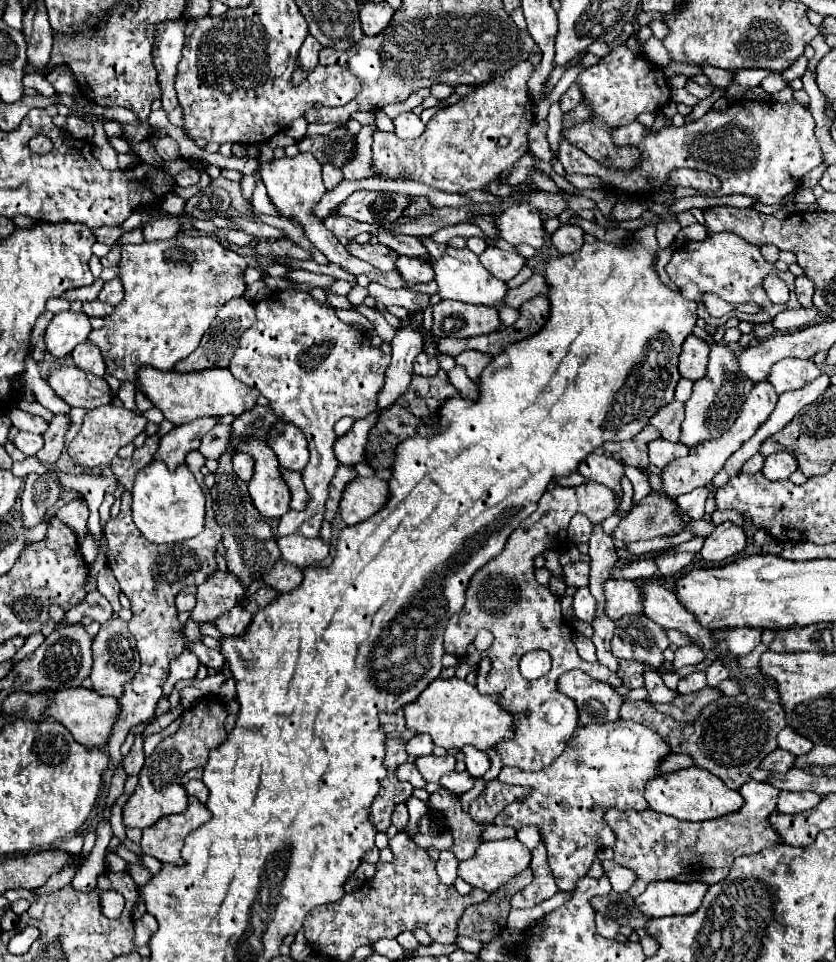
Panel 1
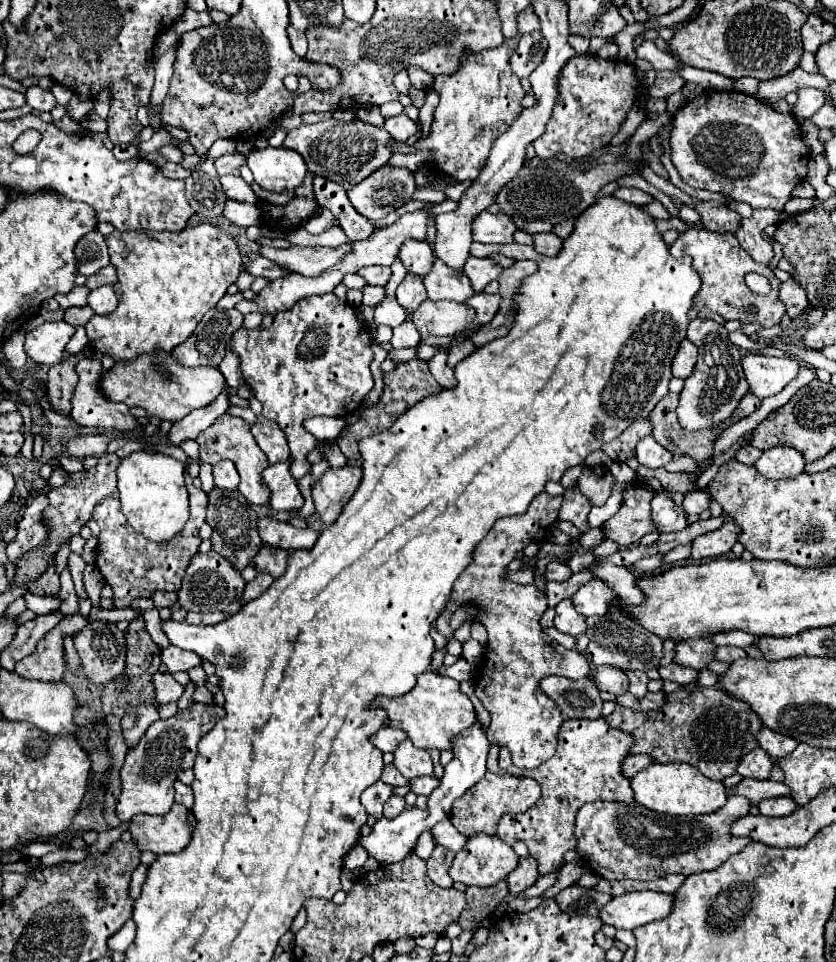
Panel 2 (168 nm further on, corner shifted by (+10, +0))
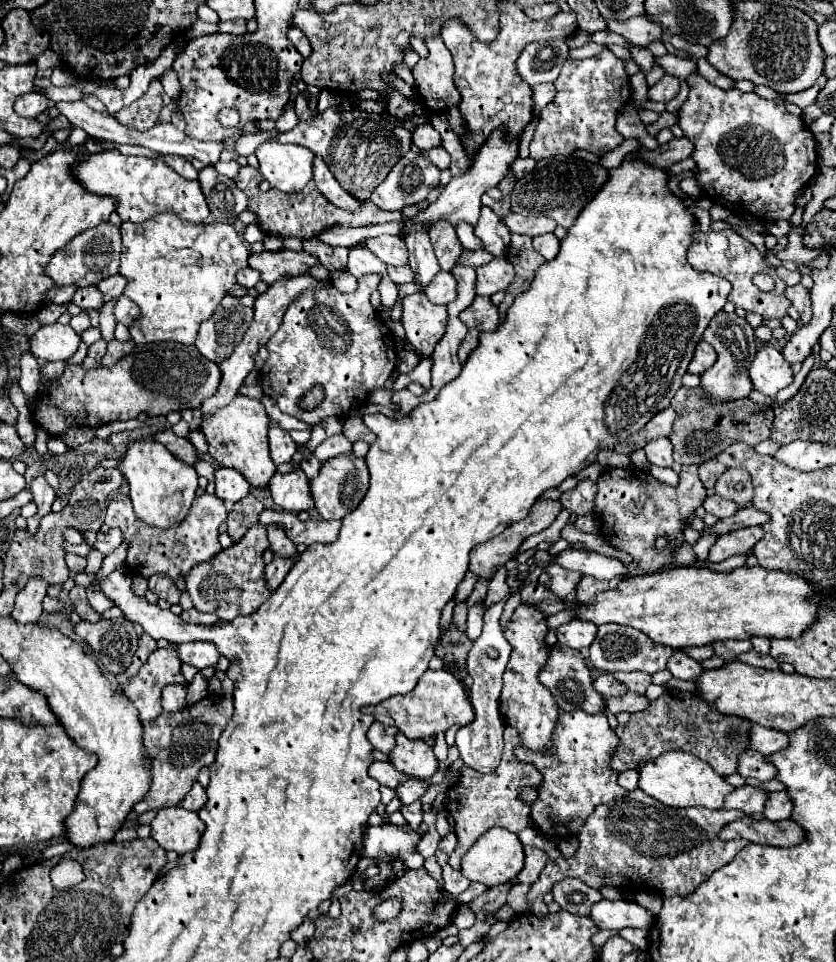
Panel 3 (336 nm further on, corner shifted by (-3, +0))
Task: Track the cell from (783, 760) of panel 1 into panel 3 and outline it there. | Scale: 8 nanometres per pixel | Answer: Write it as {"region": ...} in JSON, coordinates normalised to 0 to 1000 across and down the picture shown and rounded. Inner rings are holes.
{"region":[[[895,780],[892,784],[888,784],[888,788],[883,790],[883,802],[890,809],[904,809],[909,813],[919,813],[931,805],[928,796],[904,780]]]}

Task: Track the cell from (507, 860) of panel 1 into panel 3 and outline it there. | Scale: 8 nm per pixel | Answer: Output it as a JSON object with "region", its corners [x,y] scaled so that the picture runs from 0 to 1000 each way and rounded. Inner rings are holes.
{"region":[[[586,861],[581,867],[577,867],[567,879],[555,888],[553,892],[553,909],[565,917],[577,917],[584,923],[605,919],[608,915],[617,913],[620,906],[627,900],[627,884],[624,875],[617,867],[600,863],[600,861]]]}

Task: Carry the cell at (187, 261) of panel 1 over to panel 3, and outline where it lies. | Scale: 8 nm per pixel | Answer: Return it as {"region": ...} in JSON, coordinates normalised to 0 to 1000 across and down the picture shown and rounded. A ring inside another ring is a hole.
{"region":[[[189,222],[179,231],[160,233],[148,231],[146,241],[146,272],[144,285],[153,291],[148,306],[167,318],[167,328],[158,335],[156,347],[163,358],[182,356],[213,356],[232,358],[237,341],[249,333],[261,320],[263,312],[282,297],[282,283],[297,277],[299,260],[294,249],[287,247],[280,235],[275,233],[225,233],[203,222]]]}

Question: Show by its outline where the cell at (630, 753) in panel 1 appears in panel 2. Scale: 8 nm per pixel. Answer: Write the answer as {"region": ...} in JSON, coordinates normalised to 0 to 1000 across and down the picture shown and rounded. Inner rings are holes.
{"region":[[[721,746],[714,748],[676,748],[669,759],[666,782],[638,800],[616,798],[609,782],[597,780],[597,796],[616,807],[635,807],[647,817],[647,830],[626,846],[606,846],[594,857],[594,869],[604,877],[618,873],[628,875],[638,892],[645,896],[645,909],[652,911],[671,902],[673,888],[688,881],[690,871],[685,869],[688,846],[702,834],[728,832],[728,834],[757,834],[755,813],[743,805],[743,792],[752,784],[757,767],[752,763],[726,755]]]}

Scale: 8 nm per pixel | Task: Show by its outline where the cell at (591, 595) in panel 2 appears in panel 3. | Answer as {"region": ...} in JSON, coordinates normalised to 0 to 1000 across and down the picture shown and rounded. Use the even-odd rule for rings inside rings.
{"region":[[[699,599],[699,601],[694,603],[691,611],[689,611],[689,620],[691,620],[691,624],[694,624],[696,628],[703,628],[703,626],[708,626],[708,624],[713,622],[713,617],[715,617],[715,615],[734,613],[734,611],[739,609],[739,605],[742,605],[739,601],[722,605],[722,603],[713,603],[713,601]]]}

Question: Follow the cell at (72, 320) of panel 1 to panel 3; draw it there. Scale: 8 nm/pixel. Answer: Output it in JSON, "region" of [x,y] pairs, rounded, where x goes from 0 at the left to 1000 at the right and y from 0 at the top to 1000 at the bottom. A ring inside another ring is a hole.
{"region":[[[57,337],[50,339],[36,351],[36,364],[43,372],[53,376],[69,376],[84,372],[96,360],[96,347],[91,347],[84,339]]]}

